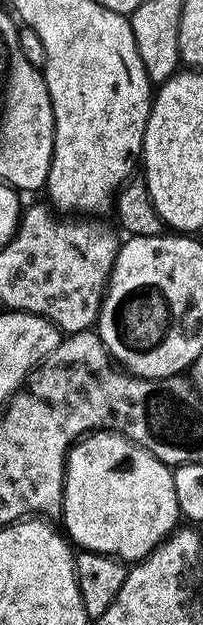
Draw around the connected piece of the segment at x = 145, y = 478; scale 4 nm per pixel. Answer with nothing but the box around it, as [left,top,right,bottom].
[62,431,180,563]

